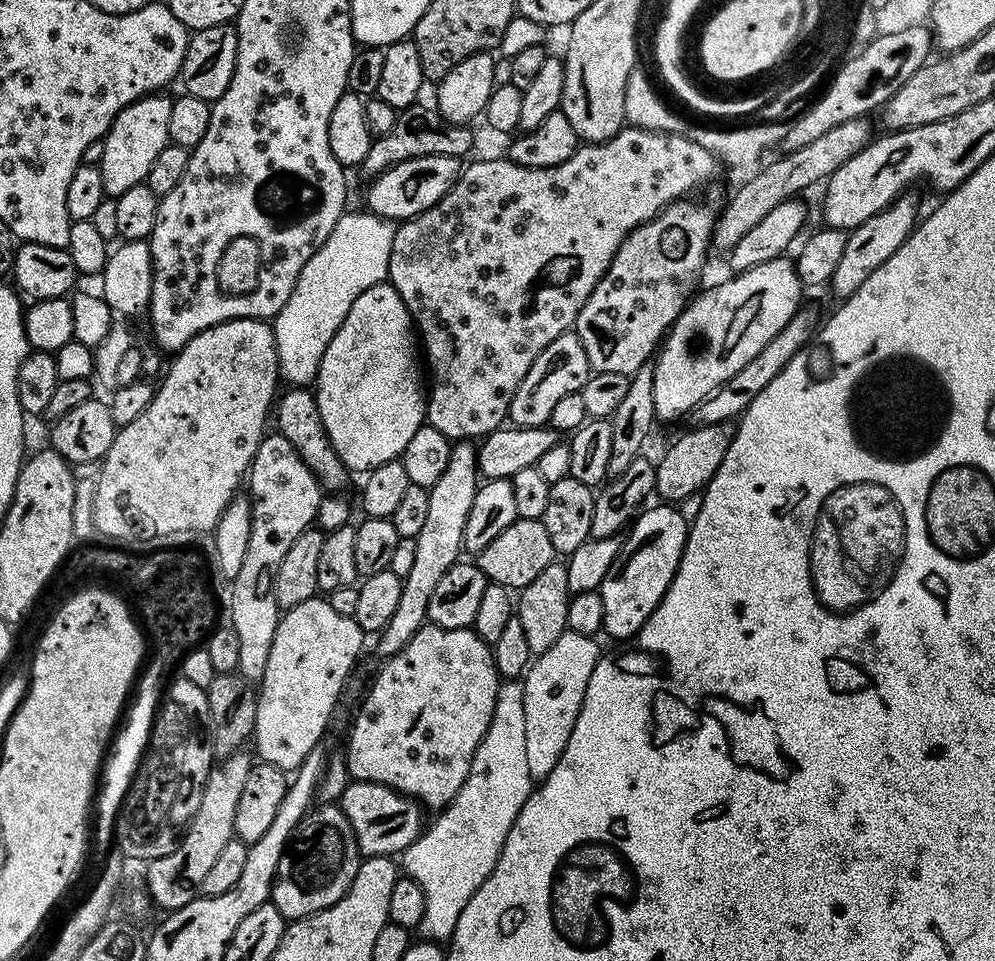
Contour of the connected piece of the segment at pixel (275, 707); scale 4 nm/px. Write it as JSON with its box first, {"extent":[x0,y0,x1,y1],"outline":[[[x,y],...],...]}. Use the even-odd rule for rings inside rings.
{"extent":[254,598,366,770],"outline":[[[313,598],[302,606],[287,609],[281,615],[280,625],[274,634],[274,646],[270,646],[270,658],[266,662],[266,674],[258,681],[256,697],[256,731],[254,733],[255,755],[265,764],[273,764],[285,770],[295,770],[300,763],[321,743],[328,719],[340,700],[340,691],[360,656],[360,647],[366,634],[358,622],[346,614],[338,614],[327,599]]]}

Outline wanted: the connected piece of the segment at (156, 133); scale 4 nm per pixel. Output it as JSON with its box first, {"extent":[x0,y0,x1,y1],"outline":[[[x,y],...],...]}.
{"extent":[98,94,172,197],"outline":[[[149,94],[126,106],[114,118],[110,130],[104,135],[104,149],[100,152],[100,160],[98,159],[105,197],[121,196],[126,194],[126,190],[130,190],[130,186],[138,186],[147,181],[150,166],[170,142],[168,127],[171,105],[172,100],[164,97],[164,94]]]}

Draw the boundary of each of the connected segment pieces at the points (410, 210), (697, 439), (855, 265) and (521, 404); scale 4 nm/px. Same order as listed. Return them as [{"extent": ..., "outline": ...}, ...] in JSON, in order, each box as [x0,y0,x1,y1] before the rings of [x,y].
[{"extent":[367,156,462,222],"outline":[[[419,156],[390,166],[371,181],[368,188],[367,211],[385,220],[403,222],[430,210],[454,186],[462,171],[459,156]]]},{"extent":[655,423,734,502],"outline":[[[731,423],[727,424],[701,424],[689,427],[689,432],[684,432],[664,452],[664,457],[656,464],[656,490],[655,495],[664,502],[678,502],[682,498],[690,498],[690,494],[699,492],[714,478],[718,466],[722,466],[722,458],[726,458],[726,450],[732,441],[734,431]]]},{"extent":[830,194,917,298],"outline":[[[905,194],[899,196],[886,210],[874,214],[874,218],[862,222],[862,226],[851,229],[848,232],[846,254],[842,254],[830,281],[833,294],[847,298],[856,293],[858,286],[862,286],[862,282],[866,282],[866,278],[870,278],[870,274],[874,274],[874,270],[878,270],[878,266],[882,266],[882,262],[886,262],[886,258],[890,258],[890,254],[902,246],[902,242],[906,242],[917,223],[916,200],[912,194]]]},{"extent":[508,330,590,428],"outline":[[[569,330],[558,334],[538,358],[534,358],[534,366],[526,370],[526,378],[522,378],[522,386],[514,394],[510,402],[508,420],[517,428],[543,428],[549,423],[554,414],[554,406],[566,394],[581,392],[586,386],[590,369],[586,350],[582,350],[582,342],[575,331]]]}]

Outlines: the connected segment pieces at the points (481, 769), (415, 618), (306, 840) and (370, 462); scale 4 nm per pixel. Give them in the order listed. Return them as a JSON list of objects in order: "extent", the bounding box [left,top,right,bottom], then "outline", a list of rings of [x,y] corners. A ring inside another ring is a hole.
[{"extent":[398,679,534,942],"outline":[[[519,679],[504,680],[494,702],[494,718],[490,718],[490,726],[474,754],[472,769],[466,782],[462,782],[462,790],[458,790],[447,808],[437,815],[440,817],[436,824],[429,823],[422,835],[398,856],[403,875],[414,878],[414,882],[422,886],[422,894],[426,894],[426,914],[418,929],[423,939],[433,942],[451,941],[454,926],[458,926],[458,918],[462,918],[462,910],[466,910],[466,902],[470,902],[478,886],[482,886],[482,882],[490,878],[506,842],[506,834],[510,834],[510,826],[514,826],[522,806],[533,791],[534,781],[526,759],[524,686]]]},{"extent":[375,443,480,658],"outline":[[[475,443],[452,444],[450,462],[446,462],[446,471],[438,477],[438,482],[434,482],[434,486],[428,489],[430,507],[426,523],[416,536],[416,553],[410,574],[402,578],[404,585],[398,601],[398,610],[394,610],[394,618],[390,618],[390,622],[375,639],[377,640],[376,652],[380,658],[398,654],[398,650],[402,650],[402,646],[406,646],[406,642],[414,638],[414,634],[428,619],[430,594],[434,594],[442,574],[446,574],[446,570],[450,570],[450,566],[454,566],[461,559],[466,518],[470,518],[470,506],[474,506],[479,467],[480,458]]]},{"extent":[270,802,362,922],"outline":[[[332,802],[320,806],[313,807],[298,822],[295,835],[284,847],[272,883],[270,902],[288,922],[326,910],[326,906],[334,906],[334,902],[350,890],[354,874],[358,874],[362,857],[346,814]]]},{"extent":[314,282,426,474],"outline":[[[385,282],[358,294],[350,314],[326,346],[314,381],[326,434],[348,470],[367,474],[397,459],[406,450],[406,442],[414,438],[414,430],[425,424],[426,392],[420,389],[420,364],[422,368],[418,336],[398,290]]]}]

